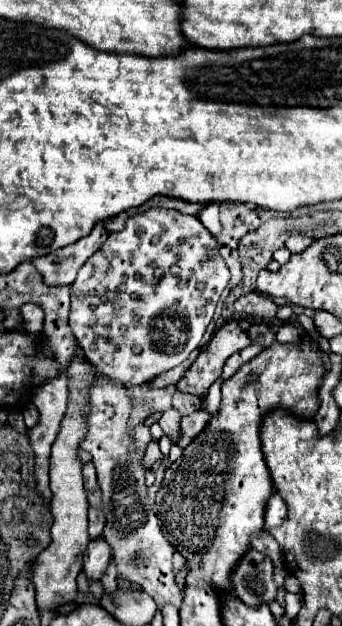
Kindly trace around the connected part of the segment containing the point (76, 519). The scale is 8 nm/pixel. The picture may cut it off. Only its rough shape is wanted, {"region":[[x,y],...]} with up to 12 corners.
{"region":[[69,370],[51,448],[51,544],[29,570],[37,610],[77,596],[89,544],[77,446],[93,372]]}

